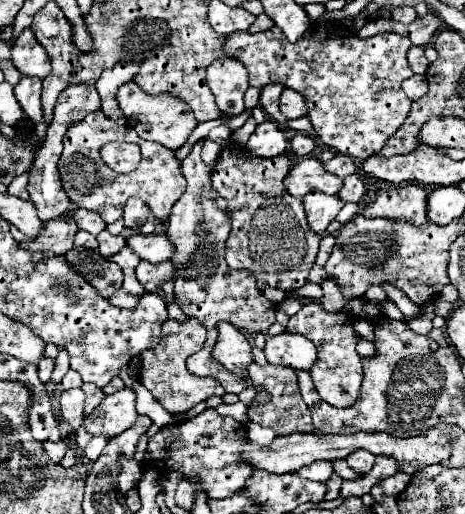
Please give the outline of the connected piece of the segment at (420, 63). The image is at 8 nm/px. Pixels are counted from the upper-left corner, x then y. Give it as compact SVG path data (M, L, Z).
M411 47L409 53L407 53L407 61L409 61L409 65L415 73L425 73L427 67L429 67L429 63L423 55L423 47Z

